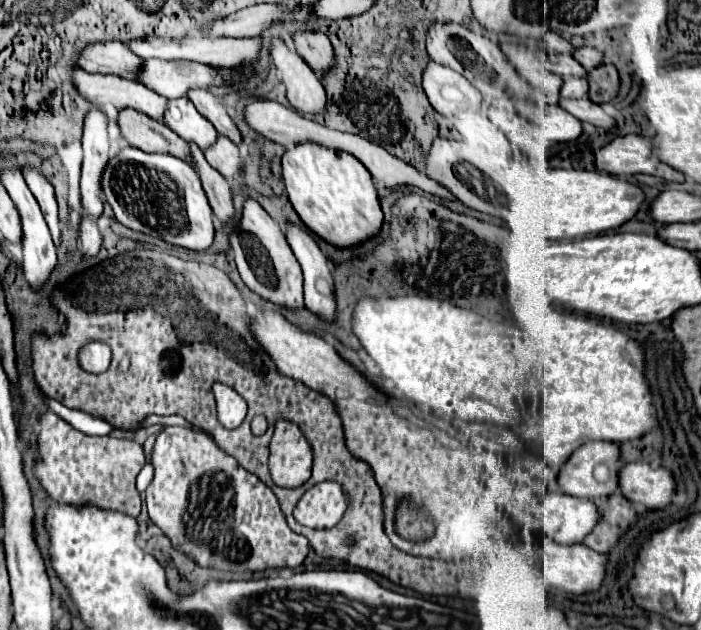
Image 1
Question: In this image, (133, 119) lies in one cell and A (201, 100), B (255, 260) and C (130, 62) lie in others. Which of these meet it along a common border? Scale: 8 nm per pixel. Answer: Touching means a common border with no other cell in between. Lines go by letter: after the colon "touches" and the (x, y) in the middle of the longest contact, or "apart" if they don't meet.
A: apart
B: apart
C: apart

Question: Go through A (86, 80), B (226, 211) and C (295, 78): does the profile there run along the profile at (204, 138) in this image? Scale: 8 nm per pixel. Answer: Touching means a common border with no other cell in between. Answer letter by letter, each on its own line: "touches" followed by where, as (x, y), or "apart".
A: touches (165, 110)
B: touches (197, 146)
C: apart

